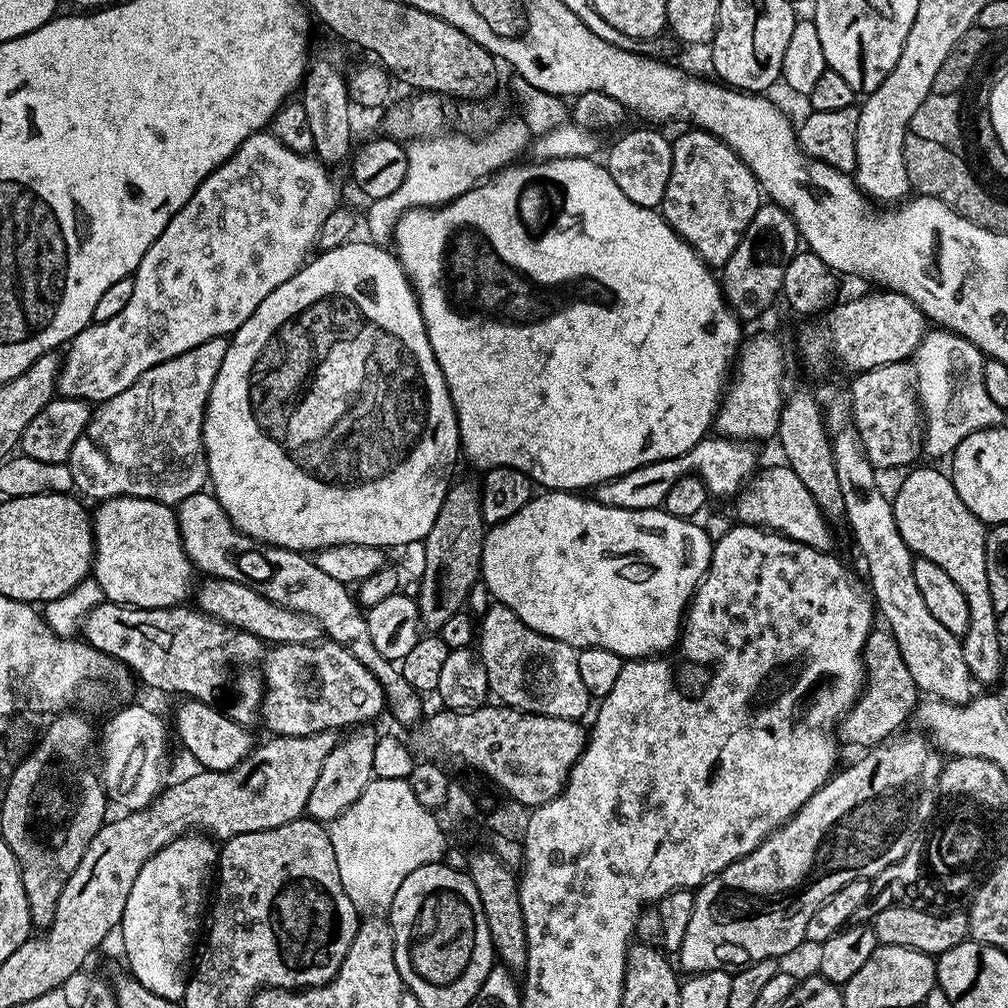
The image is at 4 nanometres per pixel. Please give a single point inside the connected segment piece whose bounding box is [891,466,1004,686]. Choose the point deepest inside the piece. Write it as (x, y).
(936, 525)

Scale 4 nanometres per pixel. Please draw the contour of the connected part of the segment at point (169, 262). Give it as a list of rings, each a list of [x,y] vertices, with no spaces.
[[[268,130],[255,132],[253,136],[246,138],[246,142],[242,142],[242,146],[238,146],[238,150],[234,150],[232,157],[226,162],[222,162],[222,166],[218,166],[200,183],[198,190],[194,190],[190,202],[186,202],[186,206],[182,206],[182,210],[178,210],[178,214],[174,214],[174,218],[170,218],[166,230],[162,230],[162,234],[158,234],[154,246],[150,246],[150,250],[146,250],[142,262],[136,267],[134,294],[130,294],[130,302],[126,302],[126,307],[120,313],[114,314],[114,318],[110,318],[110,322],[89,324],[67,345],[62,356],[60,377],[56,379],[57,393],[70,400],[87,400],[89,402],[109,400],[114,398],[114,394],[122,394],[122,390],[126,390],[126,386],[133,384],[146,370],[150,370],[178,354],[186,354],[186,350],[194,350],[194,346],[202,346],[202,342],[206,342],[210,338],[219,336],[228,338],[233,332],[239,330],[242,322],[246,322],[246,318],[250,318],[250,314],[254,314],[254,310],[258,310],[261,302],[275,288],[282,286],[282,282],[289,280],[298,269],[304,267],[313,251],[313,249],[311,250],[312,244],[314,248],[319,241],[320,231],[326,218],[338,206],[336,184],[332,181],[331,174],[319,162],[320,160],[315,155],[290,150]]]

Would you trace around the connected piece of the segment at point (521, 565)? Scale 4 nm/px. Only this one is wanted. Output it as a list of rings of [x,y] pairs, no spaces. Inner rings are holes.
[[[548,490],[543,494],[533,495],[529,504],[522,506],[522,510],[518,510],[518,514],[514,514],[514,518],[506,518],[506,522],[491,525],[484,537],[482,562],[480,563],[482,583],[499,603],[514,610],[514,614],[518,614],[518,618],[522,622],[526,622],[526,626],[538,630],[538,634],[566,642],[571,648],[577,650],[605,648],[618,654],[625,661],[656,658],[667,653],[664,652],[667,648],[675,649],[688,605],[692,603],[692,595],[696,593],[696,588],[708,572],[714,541],[709,538],[706,530],[699,523],[672,516],[669,512],[665,512],[663,507],[650,510],[622,510],[602,506],[594,498],[583,500],[582,497],[583,495],[580,494]]]

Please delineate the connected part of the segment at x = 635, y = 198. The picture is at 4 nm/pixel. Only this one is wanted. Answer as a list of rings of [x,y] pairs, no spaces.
[[[655,127],[636,128],[625,136],[620,136],[612,144],[608,152],[606,167],[610,178],[618,185],[618,190],[630,198],[639,208],[659,209],[666,194],[666,182],[670,182],[670,166],[672,165],[672,140],[662,133],[655,132]]]

